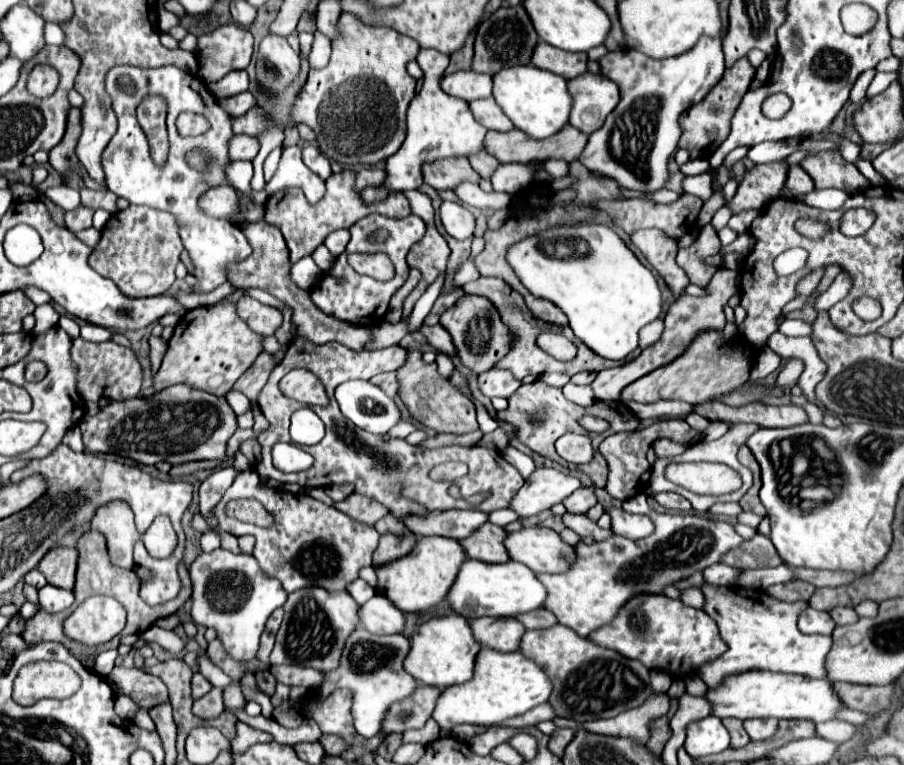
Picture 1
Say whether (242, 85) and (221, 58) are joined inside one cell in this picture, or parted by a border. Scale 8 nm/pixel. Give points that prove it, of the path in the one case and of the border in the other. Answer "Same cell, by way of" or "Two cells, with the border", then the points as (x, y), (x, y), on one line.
Two cells, with the border (207, 85), (210, 85), (212, 82), (217, 82), (220, 78), (223, 78), (224, 76), (226, 76), (226, 74), (229, 74), (234, 70), (246, 69)

